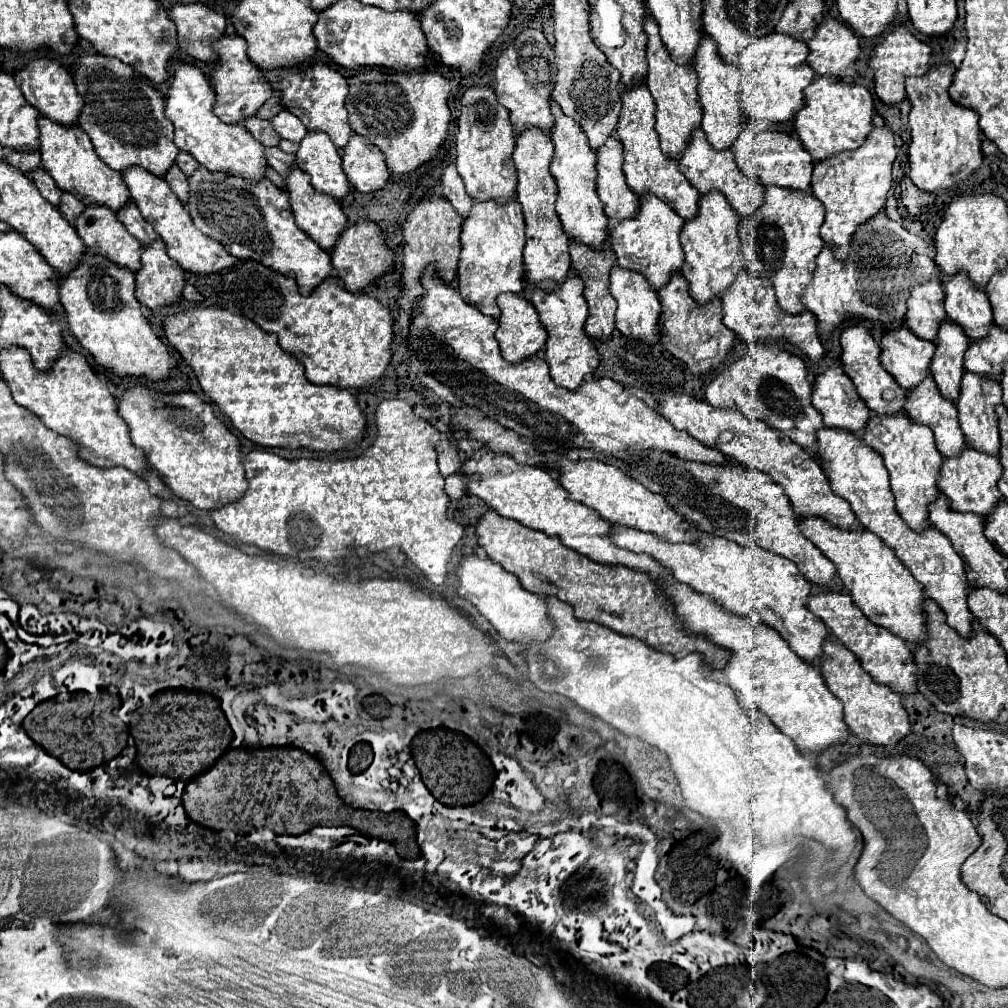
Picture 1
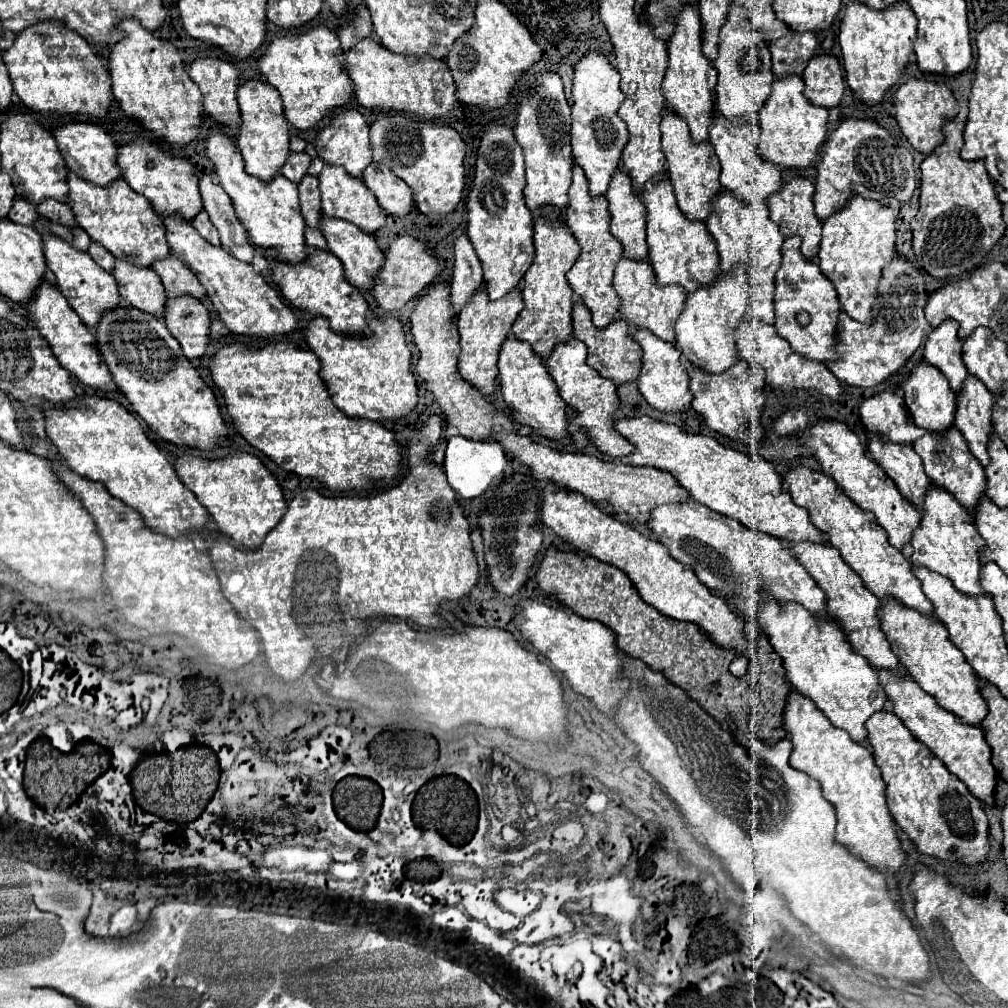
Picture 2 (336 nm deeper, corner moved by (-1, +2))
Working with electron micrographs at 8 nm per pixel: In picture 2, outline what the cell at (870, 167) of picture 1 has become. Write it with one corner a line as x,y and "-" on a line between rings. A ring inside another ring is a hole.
854,195
842,209
834,211
834,215
822,221
824,233
818,251
818,265
824,275
834,283
838,291
838,299
842,309
856,321
872,319
872,303
876,299
876,287
882,269
896,255
896,209
886,207
878,201
866,199
862,195

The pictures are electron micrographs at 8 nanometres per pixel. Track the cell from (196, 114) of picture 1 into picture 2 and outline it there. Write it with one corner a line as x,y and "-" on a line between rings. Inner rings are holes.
206,127
208,135
204,137
206,143
206,157
214,163
214,173
222,185
222,189
230,195
236,215
248,231
248,237
258,247
274,247
280,261
298,263
306,257
306,241
304,241
304,219
300,215
298,203
298,187
290,183
284,175
276,175
270,181
262,181
254,175
244,171
244,159
234,143
232,137

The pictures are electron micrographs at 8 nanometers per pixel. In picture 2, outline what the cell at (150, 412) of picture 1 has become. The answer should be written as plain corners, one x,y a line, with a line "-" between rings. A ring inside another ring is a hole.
244,451
230,453
220,459
184,455
174,461
174,467
180,481
190,491
194,491
198,501
214,517
218,529
248,549
260,547
270,527
276,527
286,513
286,501
282,489
278,487
278,481
256,455

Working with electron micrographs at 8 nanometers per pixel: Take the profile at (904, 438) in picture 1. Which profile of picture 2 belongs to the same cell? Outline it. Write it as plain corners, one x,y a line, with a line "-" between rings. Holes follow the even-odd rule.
934,483
928,487
924,495
924,505
920,511
922,511
922,519
910,541
914,547
914,553
912,553
914,563
924,565
930,571
936,571
940,575
946,575
948,579
952,579
954,587
966,595
984,593
978,579
978,573
980,573
978,551
984,547
984,541
974,527
970,511
964,505
960,505
950,491

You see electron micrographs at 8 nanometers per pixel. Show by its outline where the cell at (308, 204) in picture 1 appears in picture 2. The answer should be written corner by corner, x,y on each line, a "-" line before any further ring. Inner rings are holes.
328,215
320,217
318,229
326,237
328,249
342,261
346,279
358,289
370,289
370,285
374,283
374,279
380,271
378,267
382,267
382,261
384,261
384,253
378,249
374,235
366,235
366,233
362,233
360,227
354,227
354,225
346,223
344,219
330,219

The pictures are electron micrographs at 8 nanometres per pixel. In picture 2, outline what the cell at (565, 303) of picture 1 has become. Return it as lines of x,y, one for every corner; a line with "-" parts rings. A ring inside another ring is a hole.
574,337
566,343
560,343
554,347
554,351
550,353
548,359
544,359
544,365
548,369
548,373
552,375
552,379
558,385
560,397
578,411
578,417
574,419
576,425
584,427
590,435
590,439
596,443
596,447
610,455
610,457
622,457
634,451
634,447
618,433
614,431
614,411
618,409
618,393
616,393
616,385
598,375
598,371
594,371
588,363
586,363
586,347
580,341
574,341

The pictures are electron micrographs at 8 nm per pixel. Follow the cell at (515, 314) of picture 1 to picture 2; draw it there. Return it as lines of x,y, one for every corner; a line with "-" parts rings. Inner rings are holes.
508,337
500,347
498,361
498,377
502,385
502,395
506,405
512,411
512,417
522,425
538,429
544,437
556,439
560,443
568,443
568,421
566,421
566,403
560,397
554,379
544,367
542,357
534,353
530,343

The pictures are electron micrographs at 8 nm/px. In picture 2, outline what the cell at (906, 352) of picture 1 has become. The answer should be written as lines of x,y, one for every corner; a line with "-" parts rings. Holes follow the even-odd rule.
922,361
914,363
910,375
902,383
906,407
914,417
914,423
918,427
924,427
926,431
946,431
954,423
954,407
956,407
956,395
950,389
946,377
942,371
938,371
934,365

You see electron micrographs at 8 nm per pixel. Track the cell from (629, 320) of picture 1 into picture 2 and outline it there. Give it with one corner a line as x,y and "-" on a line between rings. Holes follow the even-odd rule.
634,327
634,341
642,347
642,369
638,375
638,389
644,395
644,399
656,407
658,411
682,411
690,407
692,393
688,389
688,375
682,367
682,353
676,349
674,343
658,339
652,331

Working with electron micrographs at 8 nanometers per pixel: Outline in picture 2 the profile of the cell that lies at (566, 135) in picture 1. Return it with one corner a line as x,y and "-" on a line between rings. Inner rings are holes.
582,167
572,169
572,185
568,191
568,207
566,207
566,223
570,231
574,233
576,241
580,243
580,257
568,271
566,279
574,293
586,303
586,307
592,313
592,321
596,327
606,327
618,313
620,309
620,299
618,293
614,291
612,275
618,259
622,257
622,243
610,233
610,215
608,215
608,201
604,195
590,195
588,193
588,179
582,171

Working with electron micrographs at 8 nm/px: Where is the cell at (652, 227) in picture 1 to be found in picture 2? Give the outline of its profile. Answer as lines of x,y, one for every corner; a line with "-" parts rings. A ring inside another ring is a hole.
622,255
622,259
616,265
614,273
614,287
622,299
620,313
626,321
650,329
654,335
658,335
664,341
674,341
674,323
684,309
686,289
682,285
658,285
656,275
652,271
652,263
648,259
628,259

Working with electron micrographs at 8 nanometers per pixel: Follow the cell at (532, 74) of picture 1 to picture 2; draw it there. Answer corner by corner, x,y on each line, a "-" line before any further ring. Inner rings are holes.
544,73
532,93
522,97
514,127
516,141
524,149
526,159
526,205
530,209
552,203
556,207
566,207
568,187
572,183
572,147
570,147
570,105
566,101
562,79
558,73

